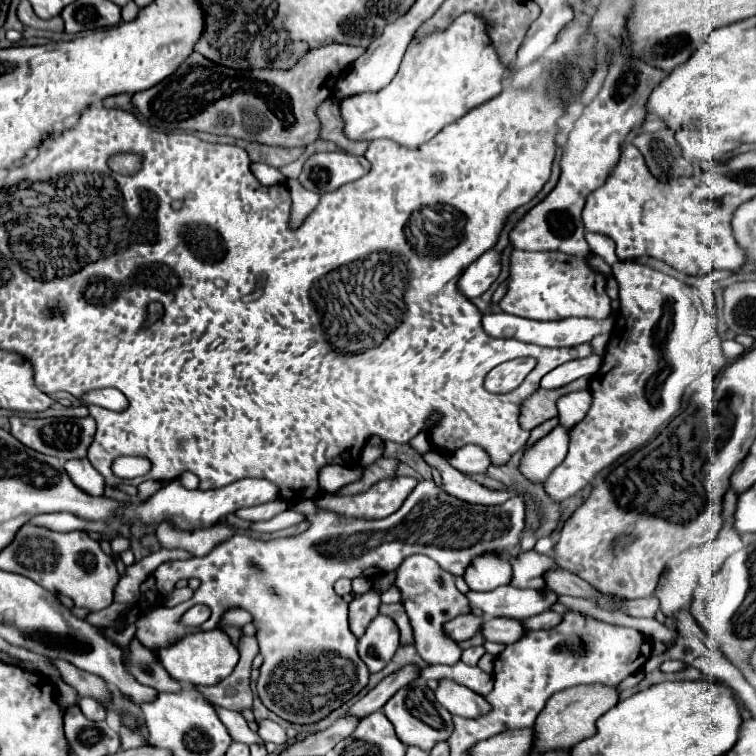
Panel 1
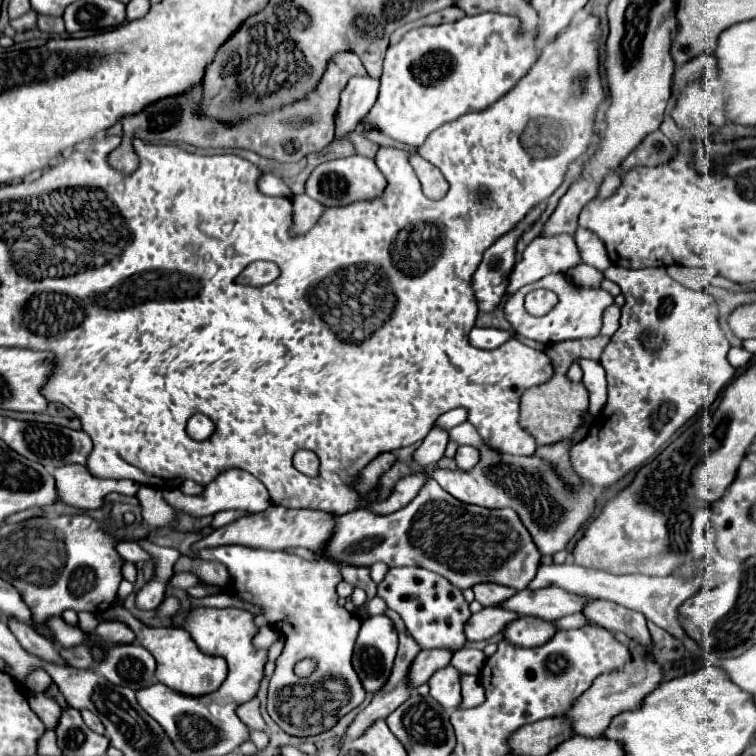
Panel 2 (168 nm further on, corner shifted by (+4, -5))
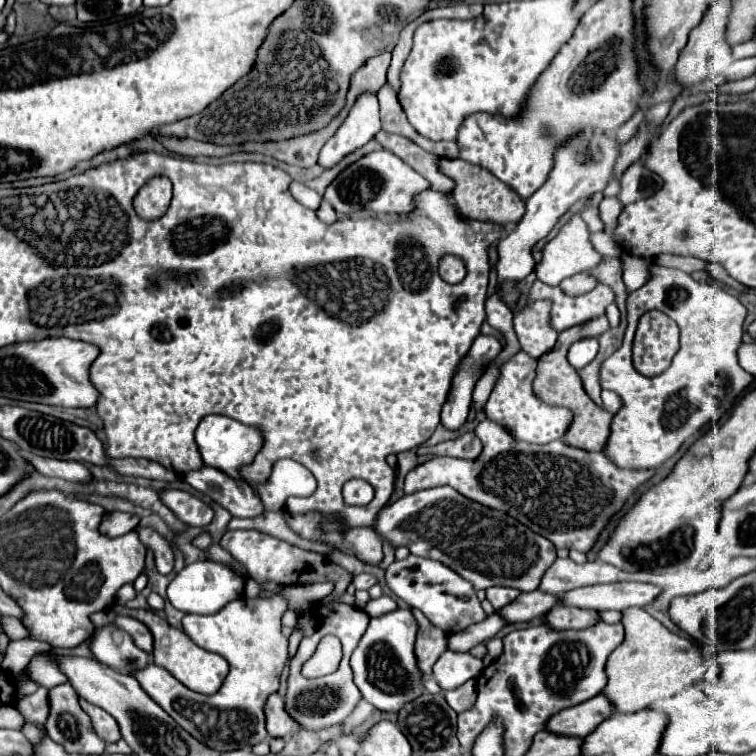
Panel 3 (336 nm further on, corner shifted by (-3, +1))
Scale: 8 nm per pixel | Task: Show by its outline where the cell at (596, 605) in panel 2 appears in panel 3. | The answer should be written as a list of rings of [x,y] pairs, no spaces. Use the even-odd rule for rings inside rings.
[[[627,609],[623,613],[623,627],[627,631],[625,641],[609,655],[607,675],[609,683],[603,691],[615,703],[615,711],[635,713],[657,699],[673,697],[685,687],[693,685],[701,675],[711,669],[719,669],[715,659],[705,659],[703,649],[693,641],[671,633],[645,609]]]

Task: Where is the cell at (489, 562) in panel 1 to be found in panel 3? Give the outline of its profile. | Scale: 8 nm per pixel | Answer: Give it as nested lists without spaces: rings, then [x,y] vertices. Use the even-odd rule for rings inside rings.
[[[505,587],[487,589],[487,599],[489,599],[489,603],[493,605],[495,611],[499,611],[499,609],[503,609],[505,605],[513,603],[517,597],[519,597],[519,591],[517,591],[517,589],[505,589]]]

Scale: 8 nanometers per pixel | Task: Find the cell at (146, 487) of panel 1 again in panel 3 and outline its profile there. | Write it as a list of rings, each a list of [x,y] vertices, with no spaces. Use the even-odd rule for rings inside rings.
[[[113,511],[113,513],[105,513],[103,521],[99,525],[101,535],[105,537],[119,537],[129,533],[133,527],[137,527],[140,518],[136,515],[129,515],[129,513],[121,513],[121,511]]]

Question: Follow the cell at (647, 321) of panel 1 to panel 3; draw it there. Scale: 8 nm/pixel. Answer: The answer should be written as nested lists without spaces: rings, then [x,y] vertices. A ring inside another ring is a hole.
[[[651,265],[651,281],[643,285],[641,289],[633,291],[627,297],[627,331],[623,345],[601,363],[599,369],[599,385],[601,389],[611,389],[623,399],[623,407],[619,413],[613,417],[611,425],[611,435],[605,447],[605,453],[613,459],[617,467],[623,469],[655,469],[663,465],[667,459],[671,459],[681,445],[693,437],[701,427],[705,427],[709,421],[721,419],[735,401],[743,395],[743,391],[753,383],[753,375],[749,375],[741,365],[737,363],[737,349],[741,345],[741,335],[743,335],[743,321],[747,315],[745,305],[731,293],[727,293],[721,285],[717,283],[707,283],[707,281],[695,281],[691,275],[679,271],[679,269],[669,269],[661,265]],[[659,309],[665,315],[669,315],[681,329],[681,349],[673,357],[673,363],[669,365],[667,371],[661,375],[649,379],[643,377],[633,369],[631,363],[631,343],[633,335],[637,329],[637,323],[643,313]]]

